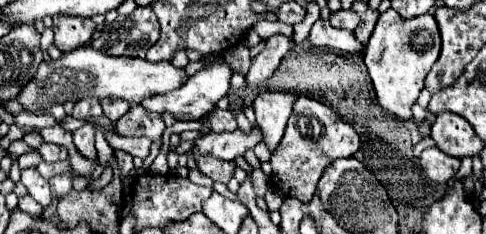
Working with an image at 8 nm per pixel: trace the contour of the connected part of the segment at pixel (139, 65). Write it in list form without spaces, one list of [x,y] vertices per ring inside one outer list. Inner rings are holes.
[[[91,44],[75,48],[71,52],[63,52],[59,60],[43,60],[39,64],[37,76],[21,88],[17,94],[17,102],[27,112],[41,112],[53,104],[65,104],[67,100],[81,100],[85,96],[103,98],[121,98],[129,104],[141,104],[145,98],[155,94],[167,94],[185,84],[187,74],[183,68],[173,66],[171,62],[147,62],[141,58],[115,58],[105,56],[95,50]]]

